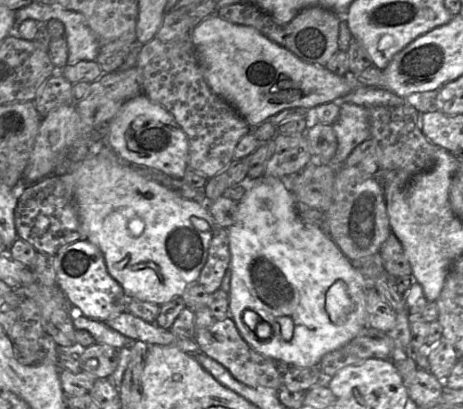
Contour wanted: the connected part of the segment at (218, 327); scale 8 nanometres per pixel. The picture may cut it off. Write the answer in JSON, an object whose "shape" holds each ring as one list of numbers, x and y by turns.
{"shape":[[230,316,215,320,209,327,195,327,195,341,200,350,208,357,224,366,232,376,250,387,265,387,279,390,283,385,282,374,276,368,276,360,256,352,240,335]]}

